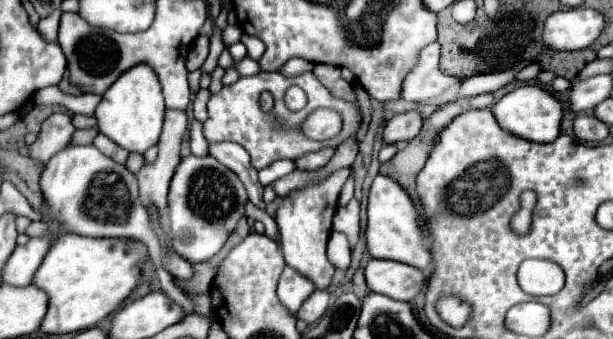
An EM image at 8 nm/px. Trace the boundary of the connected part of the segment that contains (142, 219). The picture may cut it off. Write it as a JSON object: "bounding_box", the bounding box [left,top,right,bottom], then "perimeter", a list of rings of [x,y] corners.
{"bounding_box":[41,144,195,314],"perimeter":[[[67,144],[61,152],[57,152],[45,166],[43,176],[41,176],[41,190],[45,196],[45,202],[49,204],[49,214],[43,214],[43,220],[59,220],[65,226],[65,232],[75,232],[81,236],[113,236],[113,238],[137,238],[141,240],[147,250],[151,260],[155,262],[155,270],[163,292],[171,300],[181,306],[187,314],[195,312],[194,305],[189,298],[174,284],[171,274],[164,268],[161,268],[161,244],[155,232],[151,230],[147,210],[139,202],[137,196],[137,180],[135,176],[121,164],[115,164],[111,158],[103,156],[93,144]]]}

